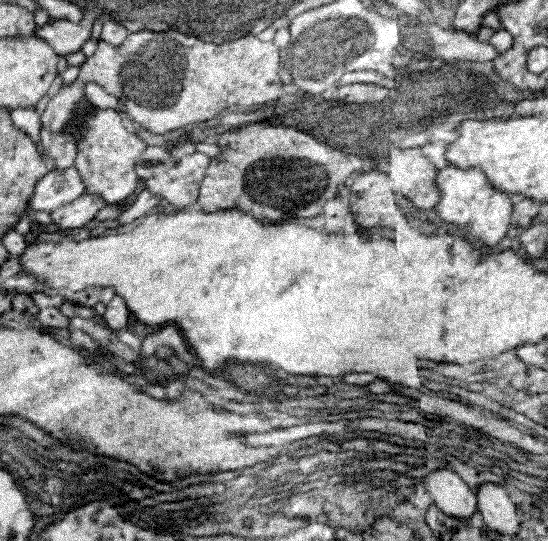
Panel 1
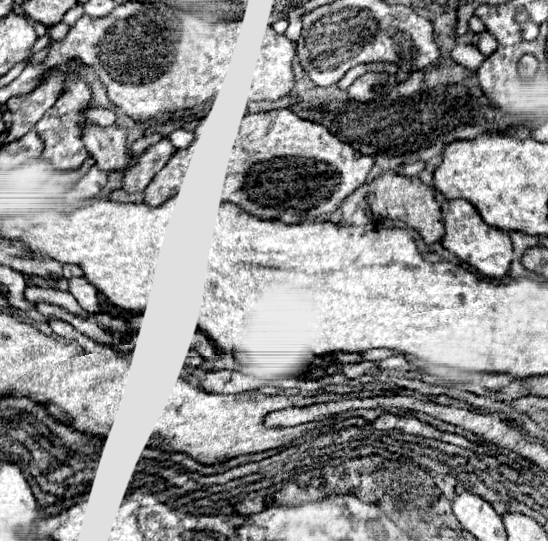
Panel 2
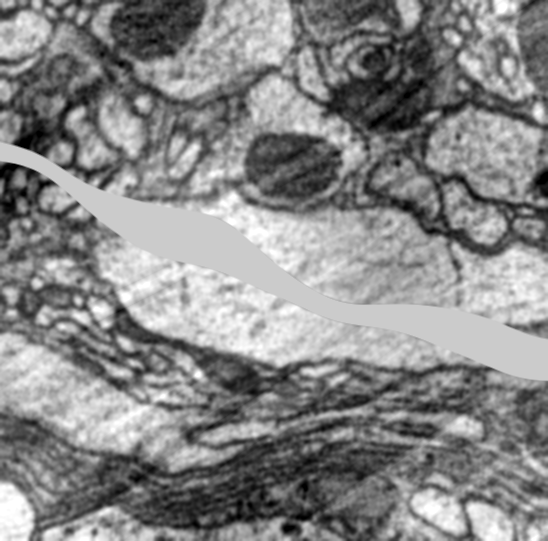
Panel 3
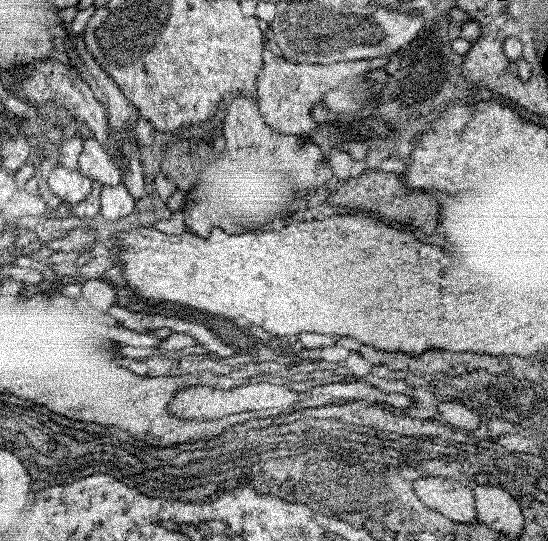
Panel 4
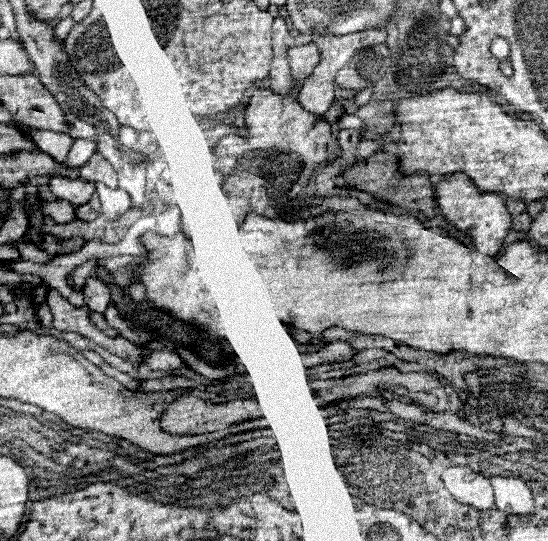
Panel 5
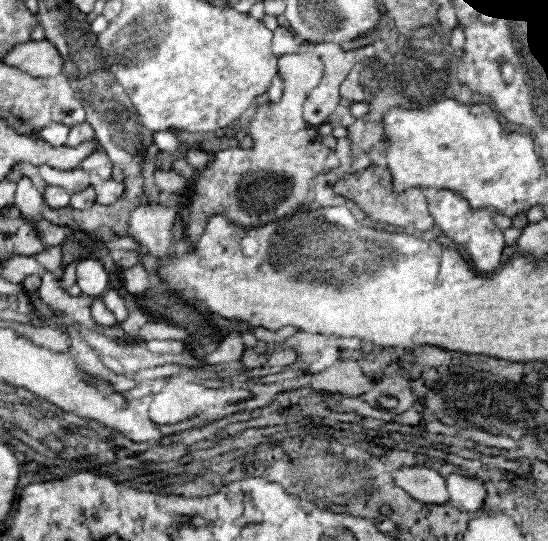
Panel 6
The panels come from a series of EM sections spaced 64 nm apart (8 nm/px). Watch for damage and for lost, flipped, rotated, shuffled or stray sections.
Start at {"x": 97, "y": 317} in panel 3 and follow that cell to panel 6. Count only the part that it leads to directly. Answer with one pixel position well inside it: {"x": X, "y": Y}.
{"x": 93, "y": 279}

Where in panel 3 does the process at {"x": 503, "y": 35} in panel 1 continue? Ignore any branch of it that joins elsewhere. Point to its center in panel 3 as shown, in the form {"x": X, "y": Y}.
{"x": 465, "y": 25}

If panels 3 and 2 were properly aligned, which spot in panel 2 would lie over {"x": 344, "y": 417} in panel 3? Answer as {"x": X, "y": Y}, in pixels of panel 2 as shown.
{"x": 385, "y": 400}

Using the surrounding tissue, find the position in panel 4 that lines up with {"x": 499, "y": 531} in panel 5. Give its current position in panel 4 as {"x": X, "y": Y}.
{"x": 473, "y": 537}

